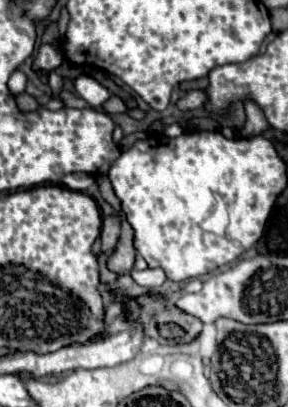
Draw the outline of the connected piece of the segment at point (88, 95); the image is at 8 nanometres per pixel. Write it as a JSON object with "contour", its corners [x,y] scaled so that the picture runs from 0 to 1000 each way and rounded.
{"contour":[[[274,182],[267,192],[260,192],[260,221],[267,221],[267,231],[309,256],[309,260],[323,260],[323,265],[344,265],[344,260],[358,260],[372,246],[378,246],[378,226],[372,226],[372,216],[358,216],[330,192],[316,192],[316,187],[302,187],[302,182]]]}

